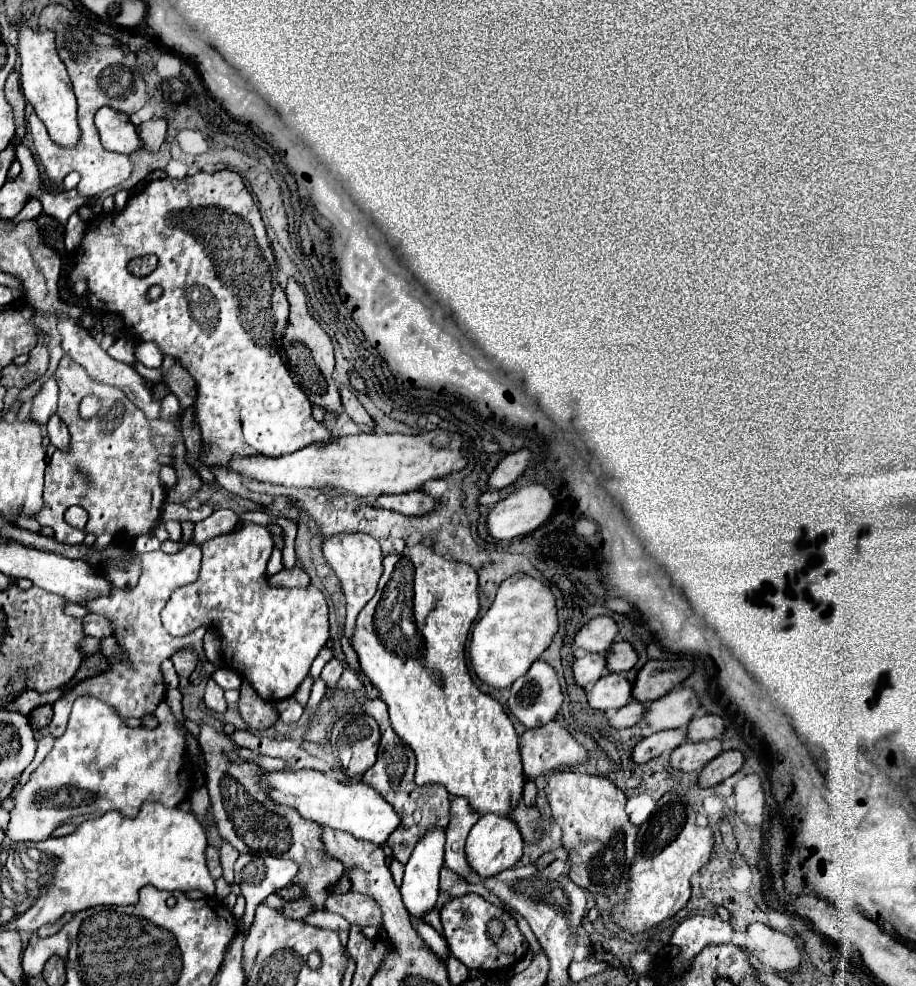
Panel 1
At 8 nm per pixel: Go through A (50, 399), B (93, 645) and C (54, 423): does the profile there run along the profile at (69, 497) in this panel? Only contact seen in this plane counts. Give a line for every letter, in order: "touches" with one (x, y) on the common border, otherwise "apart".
A: touches (58, 392)
B: apart
C: touches (68, 432)

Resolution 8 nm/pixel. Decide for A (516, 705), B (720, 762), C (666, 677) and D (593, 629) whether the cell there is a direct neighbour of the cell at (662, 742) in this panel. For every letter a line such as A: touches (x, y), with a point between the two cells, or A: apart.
A: apart
B: apart
C: apart
D: apart

